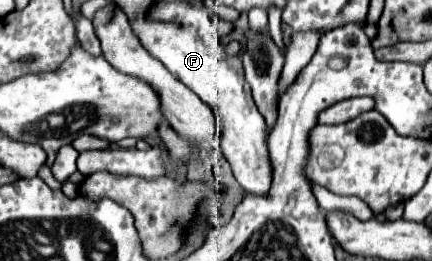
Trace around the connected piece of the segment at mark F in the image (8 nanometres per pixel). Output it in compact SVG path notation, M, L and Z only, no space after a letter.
M139 19L131 23L131 27L151 57L159 59L183 85L209 103L215 115L219 115L219 123L223 123L225 133L221 139L221 151L229 161L239 185L253 195L269 195L273 179L273 165L267 149L269 127L251 99L251 87L245 81L241 59L223 55L223 47L217 39L203 37L193 27L151 23L147 19Z

